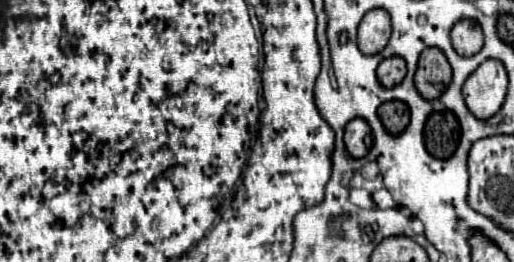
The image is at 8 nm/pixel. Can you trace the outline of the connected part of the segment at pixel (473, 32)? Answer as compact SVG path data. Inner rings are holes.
M459 21L451 31L451 43L459 55L471 57L483 47L483 31L477 23Z

